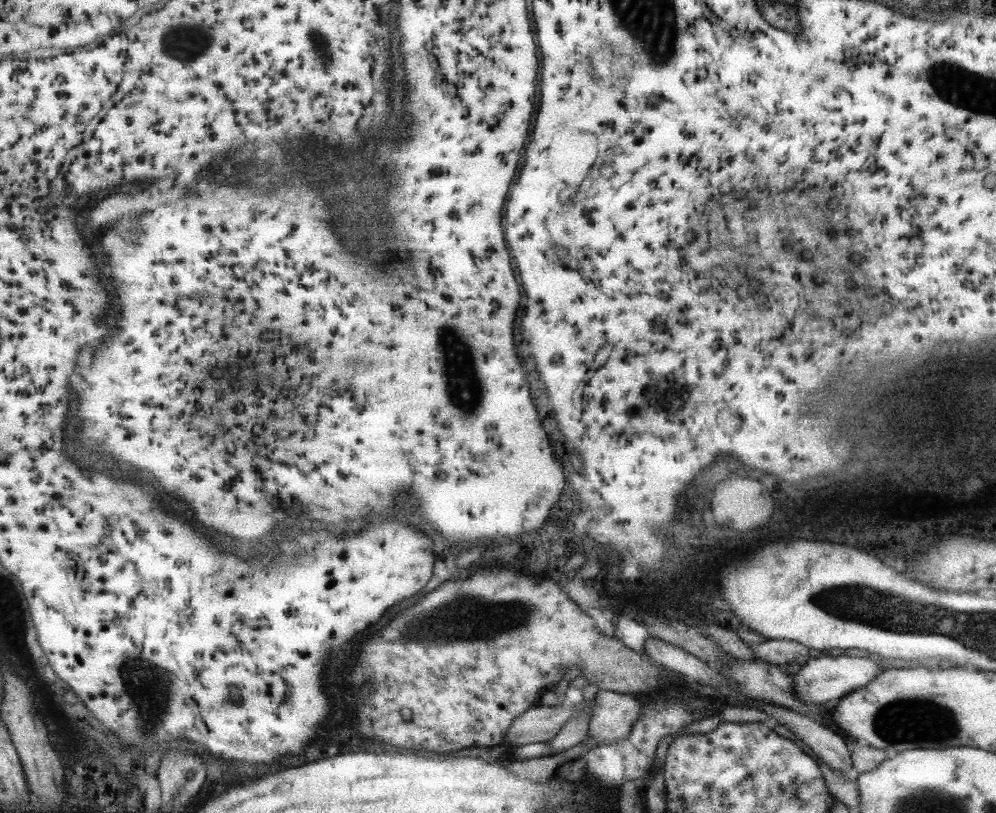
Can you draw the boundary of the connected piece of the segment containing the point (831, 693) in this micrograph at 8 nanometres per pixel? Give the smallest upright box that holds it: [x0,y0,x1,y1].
[793,656,870,705]

